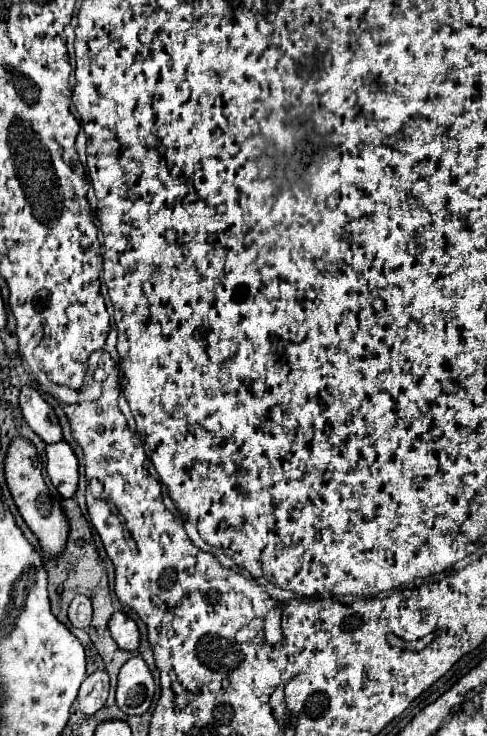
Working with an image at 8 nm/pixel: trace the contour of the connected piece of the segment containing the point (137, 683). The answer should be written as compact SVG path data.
M142 657L128 659L118 673L116 705L126 715L142 715L152 705L154 679Z

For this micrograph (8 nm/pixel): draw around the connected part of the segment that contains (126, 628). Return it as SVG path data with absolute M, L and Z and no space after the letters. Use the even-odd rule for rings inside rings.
M116 611L110 621L108 621L108 629L112 639L116 641L116 645L124 651L134 651L138 647L140 641L140 633L138 627L134 623L134 619L130 619L128 615L124 615L122 611Z

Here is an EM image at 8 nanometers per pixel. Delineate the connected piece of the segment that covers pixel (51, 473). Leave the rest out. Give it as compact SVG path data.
M66 441L46 445L46 473L62 497L76 493L78 459Z

